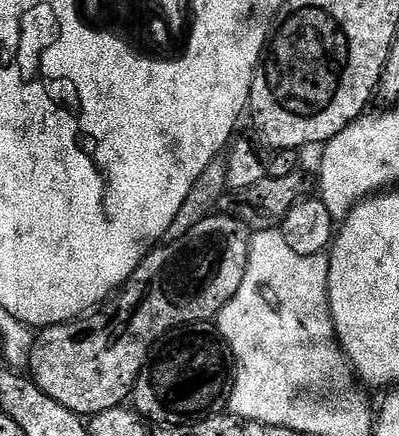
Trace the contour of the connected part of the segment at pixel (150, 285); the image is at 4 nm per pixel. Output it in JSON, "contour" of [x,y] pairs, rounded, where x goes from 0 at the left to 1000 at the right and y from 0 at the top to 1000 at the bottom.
{"contour":[[[529,493],[516,498],[501,511],[491,511],[491,521],[481,521],[481,530],[471,530],[471,539],[409,560],[404,567],[378,571],[376,583],[351,603],[346,619],[326,633],[323,651],[263,702],[263,709],[268,706],[266,718],[256,718],[258,713],[236,713],[198,734],[163,736],[158,745],[118,745],[88,771],[85,789],[75,794],[70,856],[85,876],[95,881],[100,897],[110,897],[110,906],[140,915],[140,924],[170,933],[170,943],[193,947],[216,961],[233,956],[236,950],[251,943],[271,943],[273,938],[313,931],[321,913],[333,904],[336,883],[346,876],[346,862],[361,842],[361,833],[371,823],[376,800],[391,784],[404,782],[429,755],[446,755],[454,745],[526,741],[544,729],[549,713],[579,690],[591,677],[591,667],[602,667],[602,649],[612,649],[612,631],[617,628],[617,615],[622,615],[627,557],[632,550],[629,528],[622,523],[614,505],[599,502],[586,493],[574,493],[576,498],[546,495]]]}

